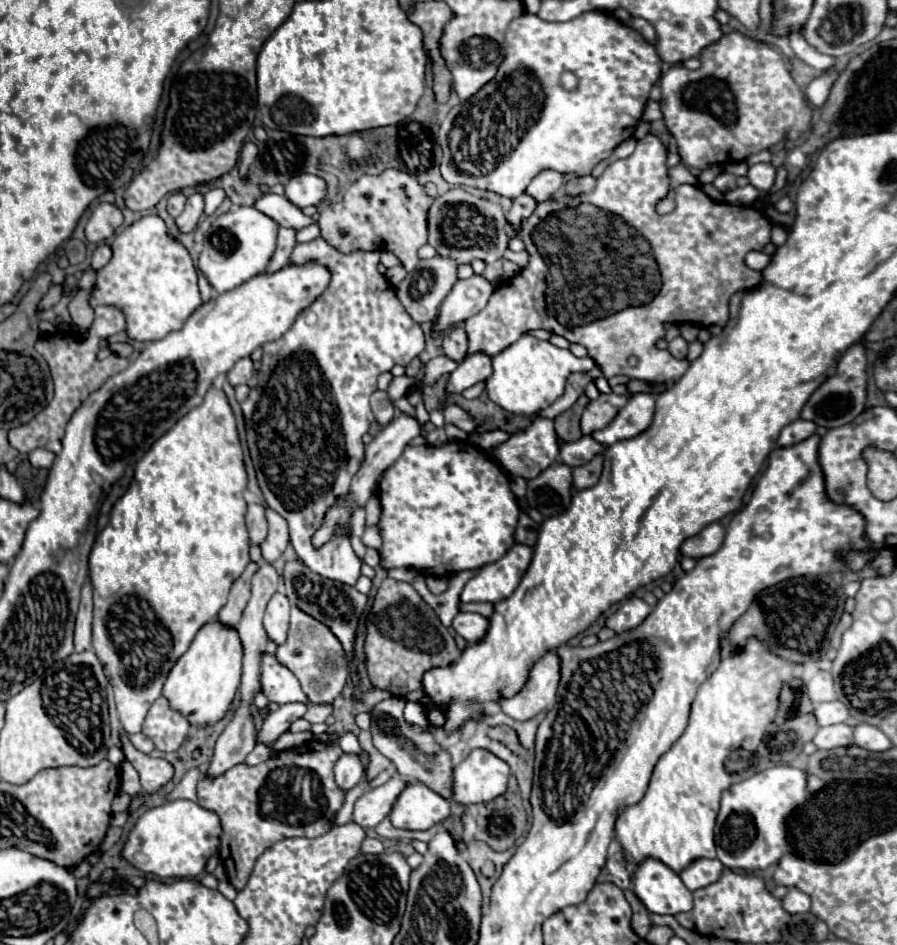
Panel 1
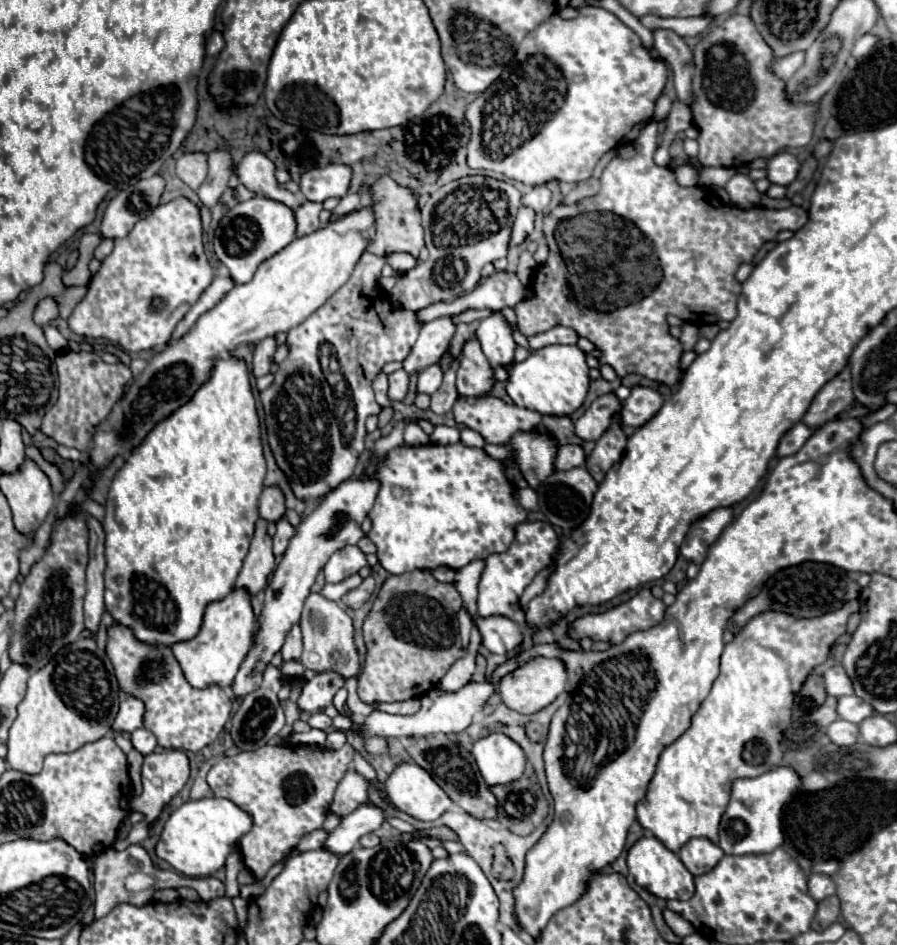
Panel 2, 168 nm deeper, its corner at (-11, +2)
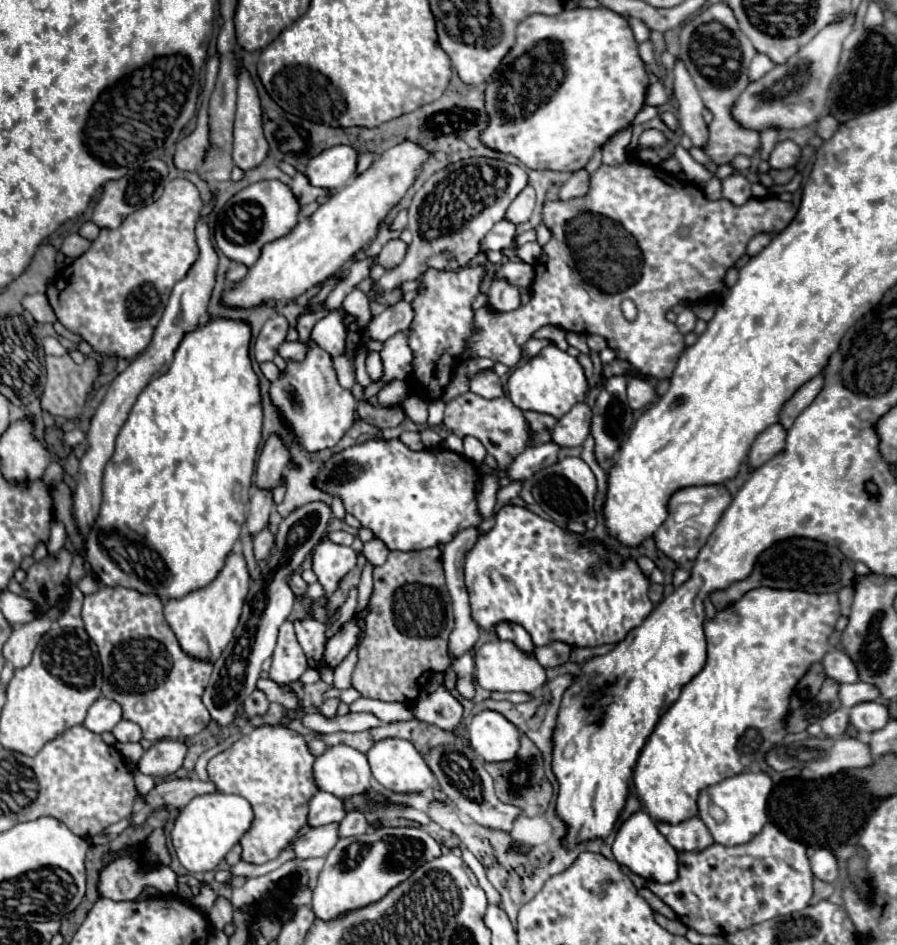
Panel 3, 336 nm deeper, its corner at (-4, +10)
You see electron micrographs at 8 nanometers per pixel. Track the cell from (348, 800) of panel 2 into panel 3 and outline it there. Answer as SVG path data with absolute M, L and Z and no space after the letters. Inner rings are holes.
M315 793L309 803L309 815L307 825L309 827L323 827L329 823L339 823L345 817L343 799L331 795L331 793Z

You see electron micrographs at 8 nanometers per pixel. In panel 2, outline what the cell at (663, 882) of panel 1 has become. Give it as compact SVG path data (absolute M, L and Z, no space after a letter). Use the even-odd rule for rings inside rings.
M642 837L630 851L628 851L628 869L634 875L636 883L650 891L652 895L670 901L670 899L680 899L686 901L694 895L694 877L690 871L684 867L684 863L670 851L666 849L656 837Z

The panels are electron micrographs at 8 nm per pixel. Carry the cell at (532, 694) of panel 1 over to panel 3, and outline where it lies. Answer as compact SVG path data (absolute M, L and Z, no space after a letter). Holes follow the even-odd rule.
M489 641L483 643L475 655L475 677L479 687L487 691L525 691L525 693L535 693L537 689L543 687L545 683L545 669L537 663L533 655L527 655L519 651L511 641Z

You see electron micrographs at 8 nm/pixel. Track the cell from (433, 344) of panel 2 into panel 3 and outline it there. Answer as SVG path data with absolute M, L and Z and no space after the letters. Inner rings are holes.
M401 331L383 343L383 349L379 353L383 361L383 383L389 383L393 379L407 379L411 375L413 353L409 349L407 337L409 331Z

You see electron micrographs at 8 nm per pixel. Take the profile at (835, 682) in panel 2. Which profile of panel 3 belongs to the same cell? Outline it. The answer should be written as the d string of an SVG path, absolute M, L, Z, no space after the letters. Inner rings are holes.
M831 649L825 657L823 657L823 667L827 677L839 681L839 683L855 683L859 681L859 671L855 671L855 663L851 663L851 659L847 659L847 653L841 649Z

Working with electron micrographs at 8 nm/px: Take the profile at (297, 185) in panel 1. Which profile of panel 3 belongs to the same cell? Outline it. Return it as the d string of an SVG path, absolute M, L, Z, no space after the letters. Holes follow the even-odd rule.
M335 145L313 157L307 165L305 175L317 187L339 189L349 183L355 175L357 151L351 145Z

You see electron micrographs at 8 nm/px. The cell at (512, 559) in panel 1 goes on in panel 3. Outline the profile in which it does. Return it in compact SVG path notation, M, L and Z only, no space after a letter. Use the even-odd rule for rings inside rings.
M503 505L495 515L491 531L483 533L465 555L465 585L473 619L481 629L493 631L495 625L503 621L519 623L529 631L535 647L545 647L553 641L563 641L571 647L619 643L631 629L639 627L653 609L653 603L647 597L651 581L643 575L637 561L607 551L595 541L585 543L581 541L581 535L561 529L553 521L545 521L519 505Z

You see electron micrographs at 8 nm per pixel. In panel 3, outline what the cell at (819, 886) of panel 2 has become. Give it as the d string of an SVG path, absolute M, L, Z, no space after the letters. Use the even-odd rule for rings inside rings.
M817 849L811 855L811 867L813 867L813 875L827 883L835 883L841 873L839 861L835 859L835 855L829 849Z

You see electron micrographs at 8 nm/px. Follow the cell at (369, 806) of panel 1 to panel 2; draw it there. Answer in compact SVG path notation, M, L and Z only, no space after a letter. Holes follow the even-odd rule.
M362 803L362 807L358 807L356 811L352 811L342 819L342 823L330 833L324 847L338 855L350 853L358 845L362 835L378 831L384 821L386 821L386 811L382 807Z

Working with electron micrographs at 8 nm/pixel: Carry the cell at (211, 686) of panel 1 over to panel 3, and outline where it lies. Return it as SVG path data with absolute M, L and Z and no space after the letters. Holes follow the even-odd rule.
M231 551L231 555L227 555L225 567L207 587L191 591L183 599L171 599L171 603L165 603L165 619L175 631L183 651L213 663L231 641L247 591L249 591L247 563L243 559L243 553Z

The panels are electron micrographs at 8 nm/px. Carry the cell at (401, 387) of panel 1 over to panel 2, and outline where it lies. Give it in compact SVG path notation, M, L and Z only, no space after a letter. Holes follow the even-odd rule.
M394 371L392 375L388 375L388 383L390 383L390 389L388 389L388 397L392 401L404 401L406 393L408 393L408 375L406 371Z

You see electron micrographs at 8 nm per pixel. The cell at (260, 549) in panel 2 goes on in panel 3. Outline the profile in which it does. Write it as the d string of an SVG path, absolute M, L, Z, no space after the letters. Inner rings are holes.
M263 489L253 491L249 511L247 511L247 525L245 525L251 535L257 535L267 525L273 507L275 507L273 491L263 491Z

